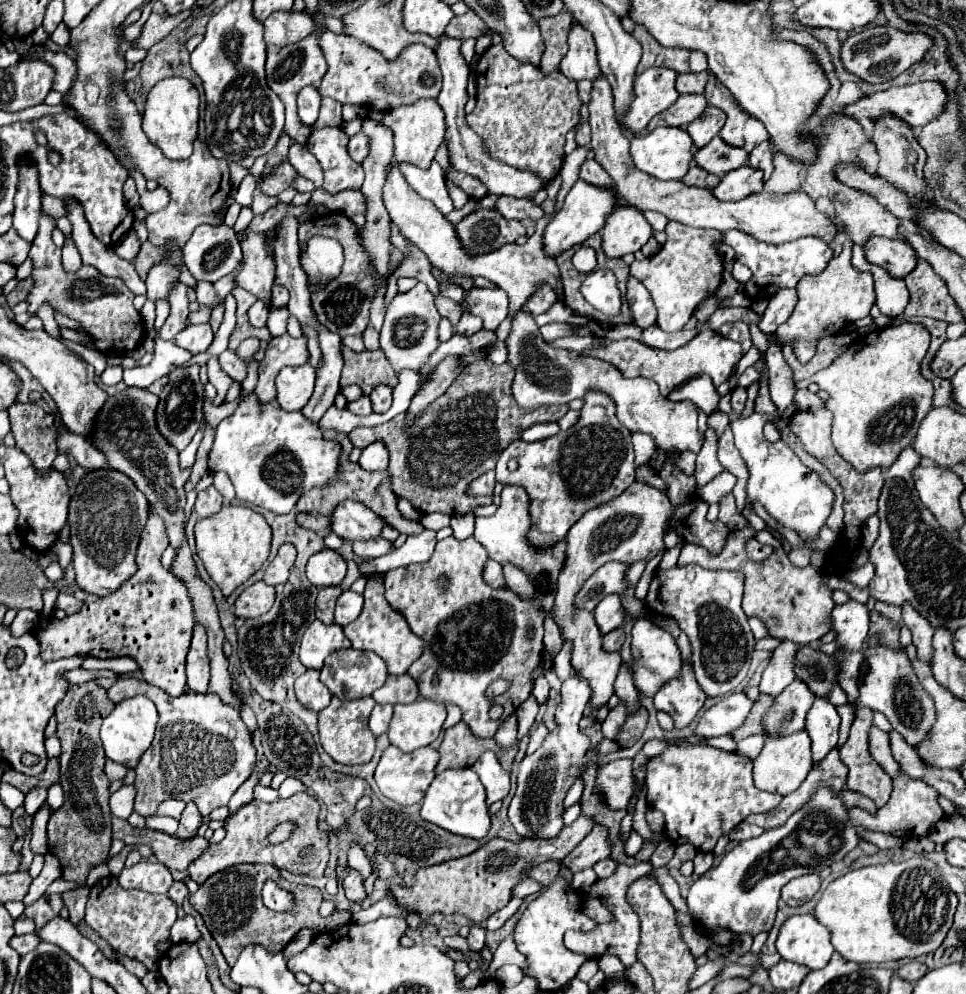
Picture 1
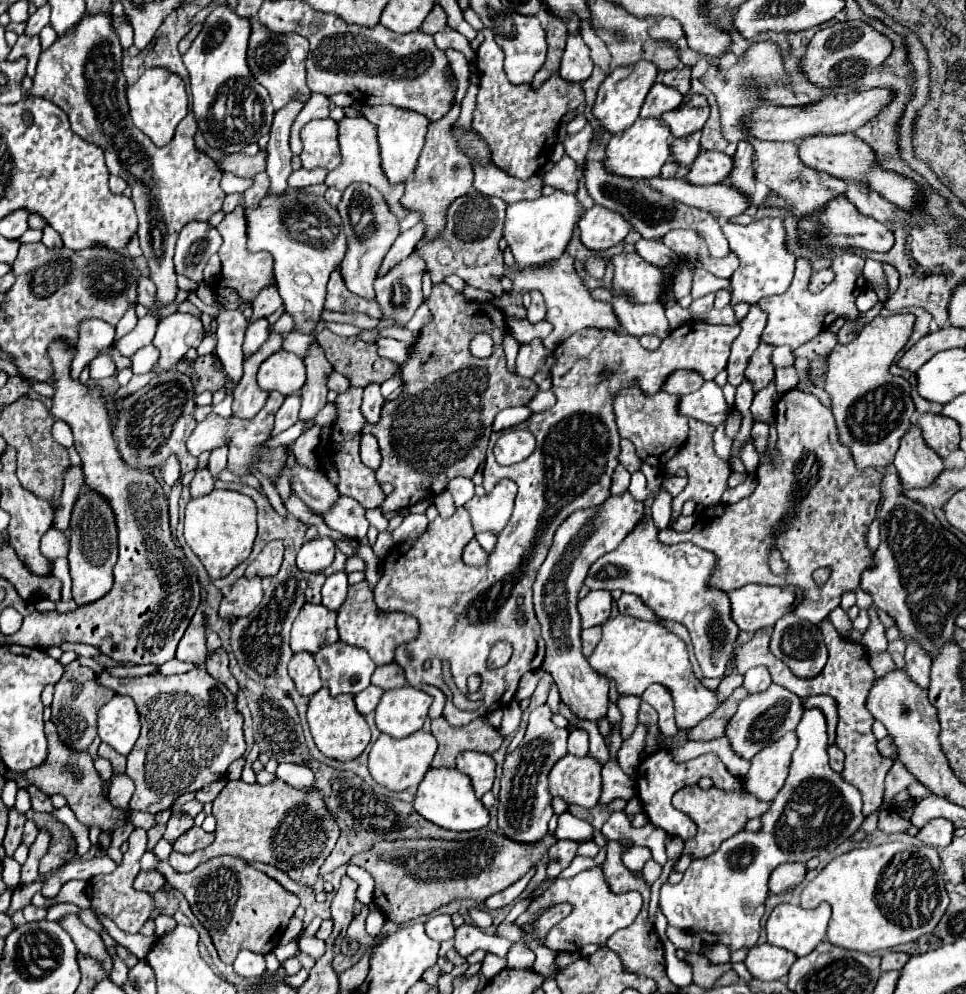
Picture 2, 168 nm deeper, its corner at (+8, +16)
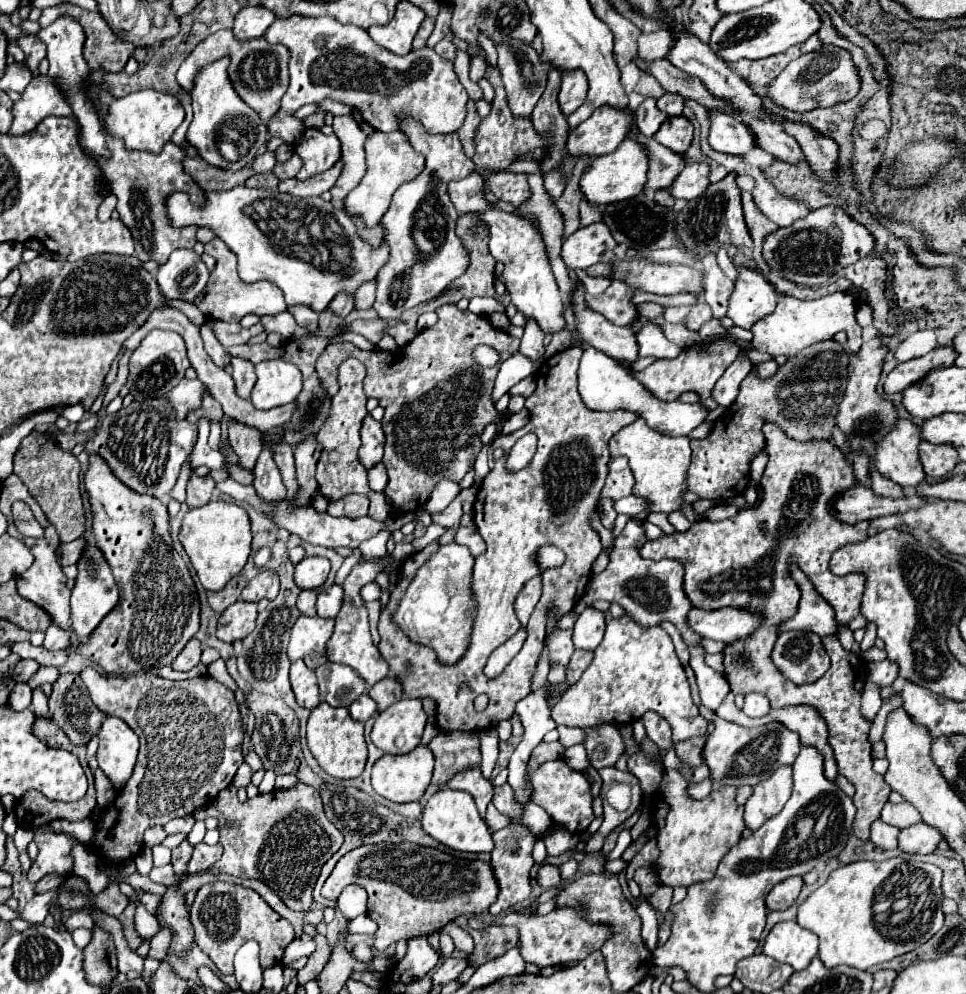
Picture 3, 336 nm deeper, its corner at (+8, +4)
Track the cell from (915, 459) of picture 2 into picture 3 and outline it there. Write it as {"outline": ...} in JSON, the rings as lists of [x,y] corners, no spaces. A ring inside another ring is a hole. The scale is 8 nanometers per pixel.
{"outline":[[[899,420],[897,430],[893,430],[885,440],[881,440],[881,446],[877,448],[875,468],[881,474],[895,480],[901,488],[917,488],[927,476],[919,458],[919,450],[917,450],[919,442],[921,442],[921,428],[909,420]]]}

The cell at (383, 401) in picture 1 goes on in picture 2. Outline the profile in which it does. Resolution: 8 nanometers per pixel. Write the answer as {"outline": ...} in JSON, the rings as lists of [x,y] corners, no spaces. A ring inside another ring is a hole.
{"outline":[[[369,384],[363,392],[363,404],[361,404],[361,414],[365,416],[365,420],[369,424],[377,424],[379,422],[379,414],[381,414],[381,406],[383,406],[383,396],[379,392],[379,384]]]}

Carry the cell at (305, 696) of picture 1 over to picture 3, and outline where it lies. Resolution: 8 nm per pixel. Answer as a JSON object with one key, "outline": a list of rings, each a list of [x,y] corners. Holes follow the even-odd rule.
{"outline":[[[301,660],[291,664],[291,686],[293,686],[299,706],[311,710],[321,702],[315,672],[311,668],[307,668]]]}

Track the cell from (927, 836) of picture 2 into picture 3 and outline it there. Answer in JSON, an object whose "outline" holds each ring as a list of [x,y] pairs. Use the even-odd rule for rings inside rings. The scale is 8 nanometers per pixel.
{"outline":[[[925,822],[903,828],[899,834],[899,848],[907,854],[931,854],[941,842],[941,832]]]}

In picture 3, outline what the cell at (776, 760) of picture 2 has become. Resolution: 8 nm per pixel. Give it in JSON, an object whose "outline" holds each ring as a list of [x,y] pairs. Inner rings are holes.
{"outline":[[[783,764],[769,778],[753,786],[753,794],[745,802],[745,824],[757,830],[769,816],[775,816],[789,800],[793,788],[793,768]]]}

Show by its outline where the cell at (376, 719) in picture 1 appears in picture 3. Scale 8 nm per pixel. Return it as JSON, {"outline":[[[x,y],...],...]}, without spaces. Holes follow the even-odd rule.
{"outline":[[[361,696],[359,700],[355,700],[355,702],[349,706],[349,712],[351,712],[351,718],[353,718],[353,720],[367,722],[369,718],[373,718],[373,716],[377,714],[377,704],[375,704],[369,696]]]}

